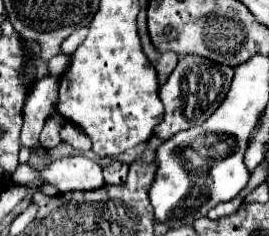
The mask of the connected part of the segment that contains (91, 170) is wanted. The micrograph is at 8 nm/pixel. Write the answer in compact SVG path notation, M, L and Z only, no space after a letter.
M71 156L61 158L41 172L41 178L53 186L61 194L73 192L73 190L97 190L103 186L103 174L99 164L85 156Z

